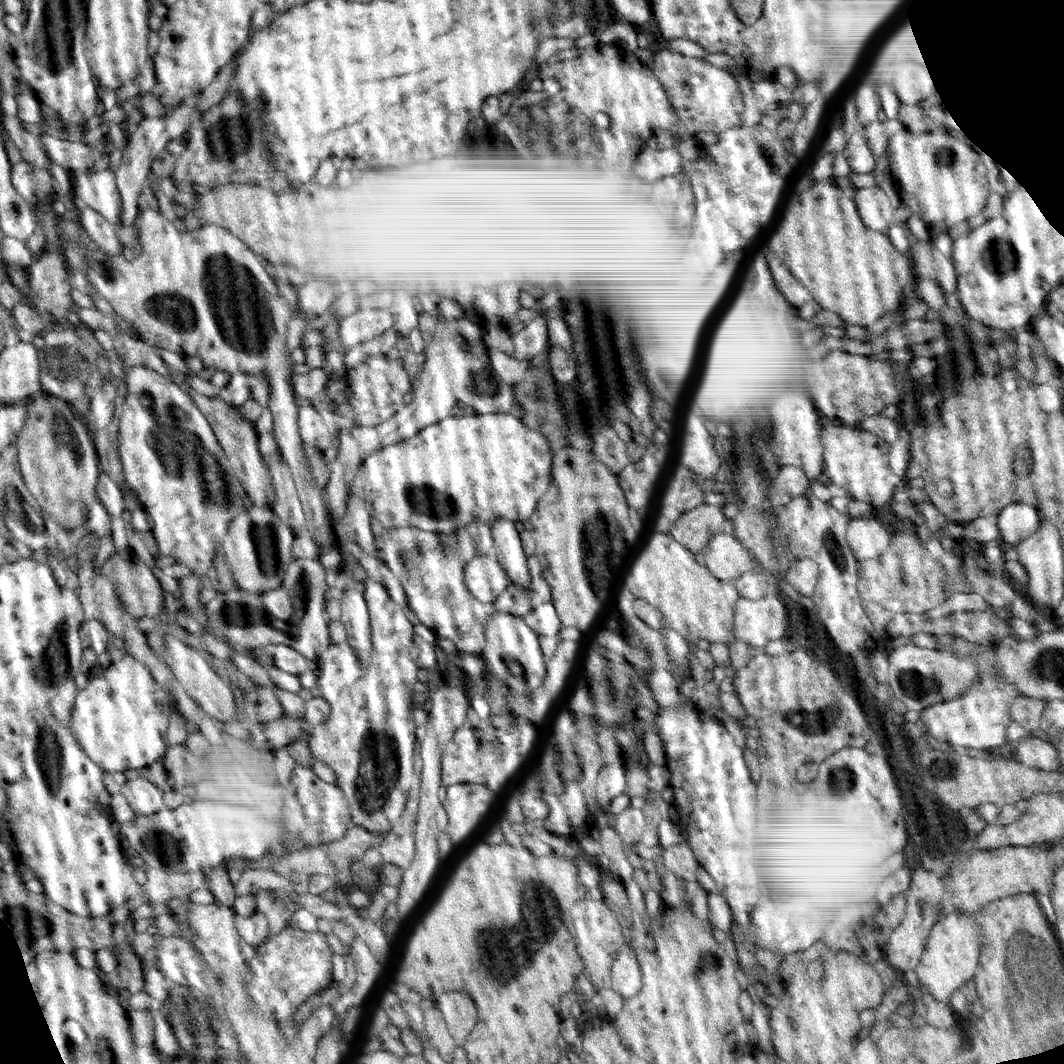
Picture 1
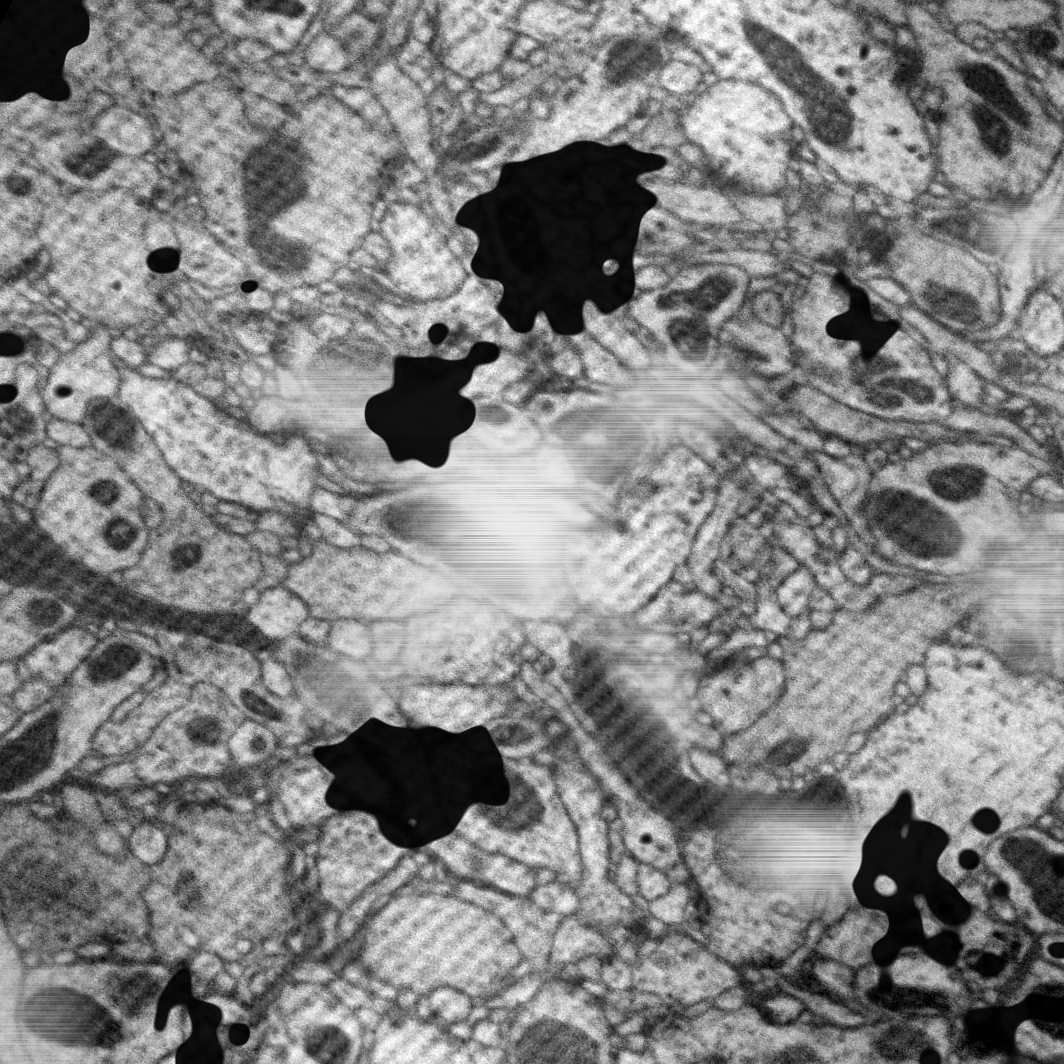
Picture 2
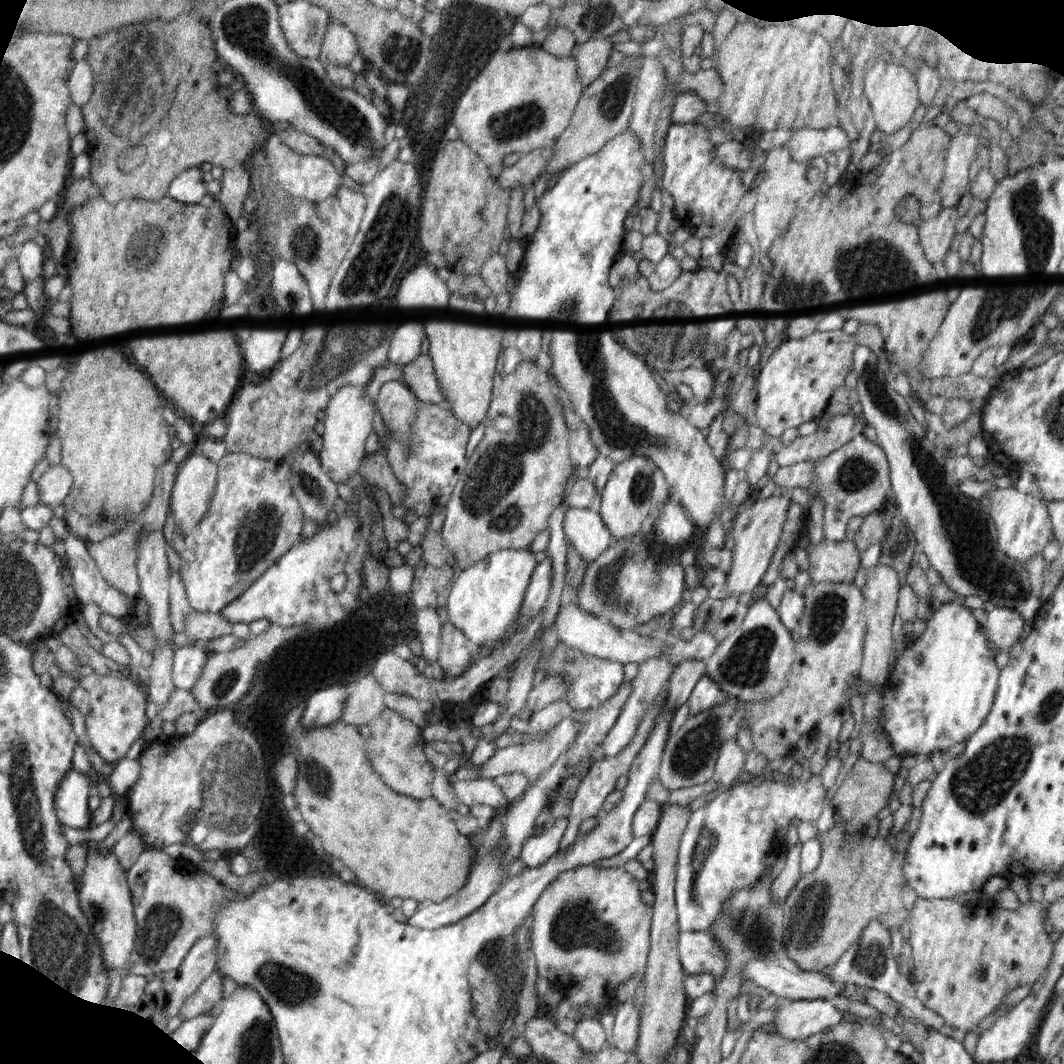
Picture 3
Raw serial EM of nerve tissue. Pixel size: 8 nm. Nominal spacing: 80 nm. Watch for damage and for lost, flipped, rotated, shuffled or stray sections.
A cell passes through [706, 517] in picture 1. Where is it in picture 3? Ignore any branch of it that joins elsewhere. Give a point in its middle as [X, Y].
[419, 379]

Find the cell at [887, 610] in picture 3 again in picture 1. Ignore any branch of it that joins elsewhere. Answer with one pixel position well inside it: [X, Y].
[199, 680]

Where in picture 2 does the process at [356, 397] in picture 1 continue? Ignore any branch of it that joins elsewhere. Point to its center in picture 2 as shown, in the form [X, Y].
[747, 545]

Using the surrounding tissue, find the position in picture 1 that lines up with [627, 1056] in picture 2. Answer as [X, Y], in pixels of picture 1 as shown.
[806, 74]

